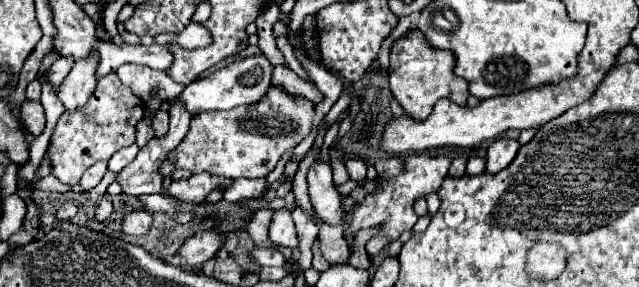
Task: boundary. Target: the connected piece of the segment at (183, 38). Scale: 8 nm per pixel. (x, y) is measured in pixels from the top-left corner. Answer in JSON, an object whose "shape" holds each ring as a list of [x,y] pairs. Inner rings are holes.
{"shape":[[[189,22],[189,26],[179,34],[161,34],[155,38],[157,44],[175,42],[181,48],[203,48],[211,44],[211,36],[207,34],[207,28],[199,22]]]}

